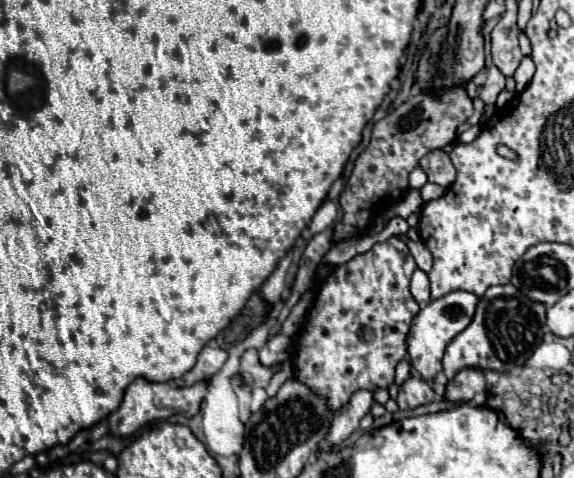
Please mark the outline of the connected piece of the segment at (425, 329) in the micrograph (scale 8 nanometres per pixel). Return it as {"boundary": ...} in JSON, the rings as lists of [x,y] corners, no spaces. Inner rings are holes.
{"boundary":[[[454,291],[440,299],[434,299],[428,307],[420,309],[420,313],[414,315],[410,333],[406,337],[406,351],[412,369],[416,369],[424,381],[434,381],[434,377],[442,371],[444,349],[458,333],[462,333],[470,325],[470,321],[474,319],[476,305],[478,305],[478,297],[474,293]]]}

